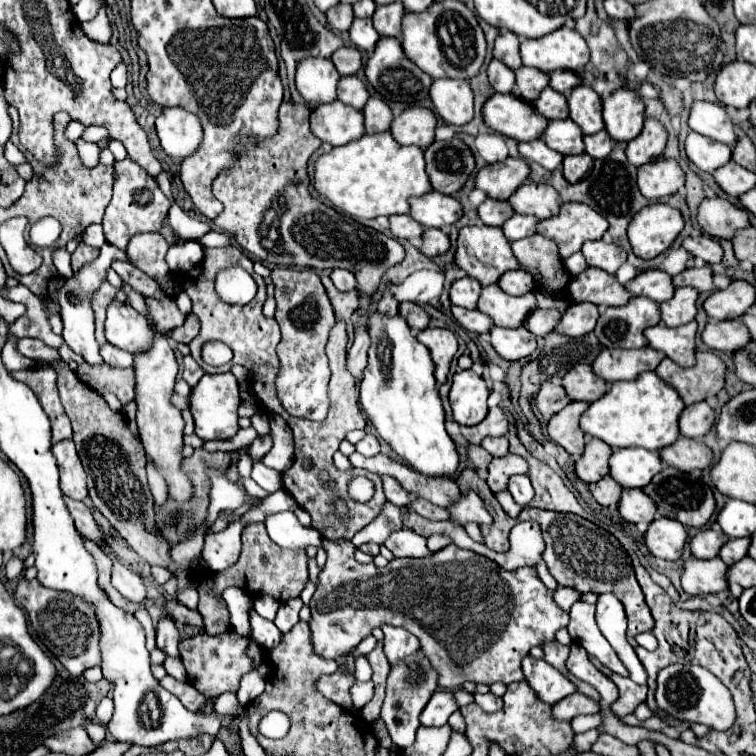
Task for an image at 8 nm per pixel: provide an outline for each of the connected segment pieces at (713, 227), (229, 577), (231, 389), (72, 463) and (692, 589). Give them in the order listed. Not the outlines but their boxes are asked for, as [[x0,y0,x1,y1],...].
[[698,197,748,239],[214,523,308,603],[190,373,240,441],[52,441,86,501],[682,559,728,595]]

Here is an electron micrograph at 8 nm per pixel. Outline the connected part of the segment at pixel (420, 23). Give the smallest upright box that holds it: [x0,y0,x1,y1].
[400,1,486,79]

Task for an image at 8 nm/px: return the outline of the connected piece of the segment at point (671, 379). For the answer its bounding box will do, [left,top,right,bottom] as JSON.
[656,351,726,405]

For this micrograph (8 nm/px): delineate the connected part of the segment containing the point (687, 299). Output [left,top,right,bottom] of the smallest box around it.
[660,287,698,327]

